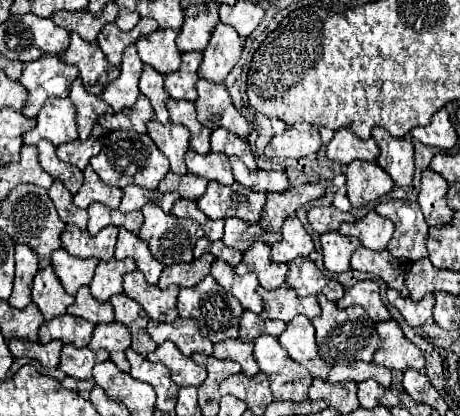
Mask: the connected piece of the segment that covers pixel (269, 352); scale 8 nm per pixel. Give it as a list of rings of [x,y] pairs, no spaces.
[[[264,334],[254,344],[254,358],[260,364],[260,370],[268,376],[274,400],[306,400],[312,384],[310,372],[286,356],[278,338]]]

